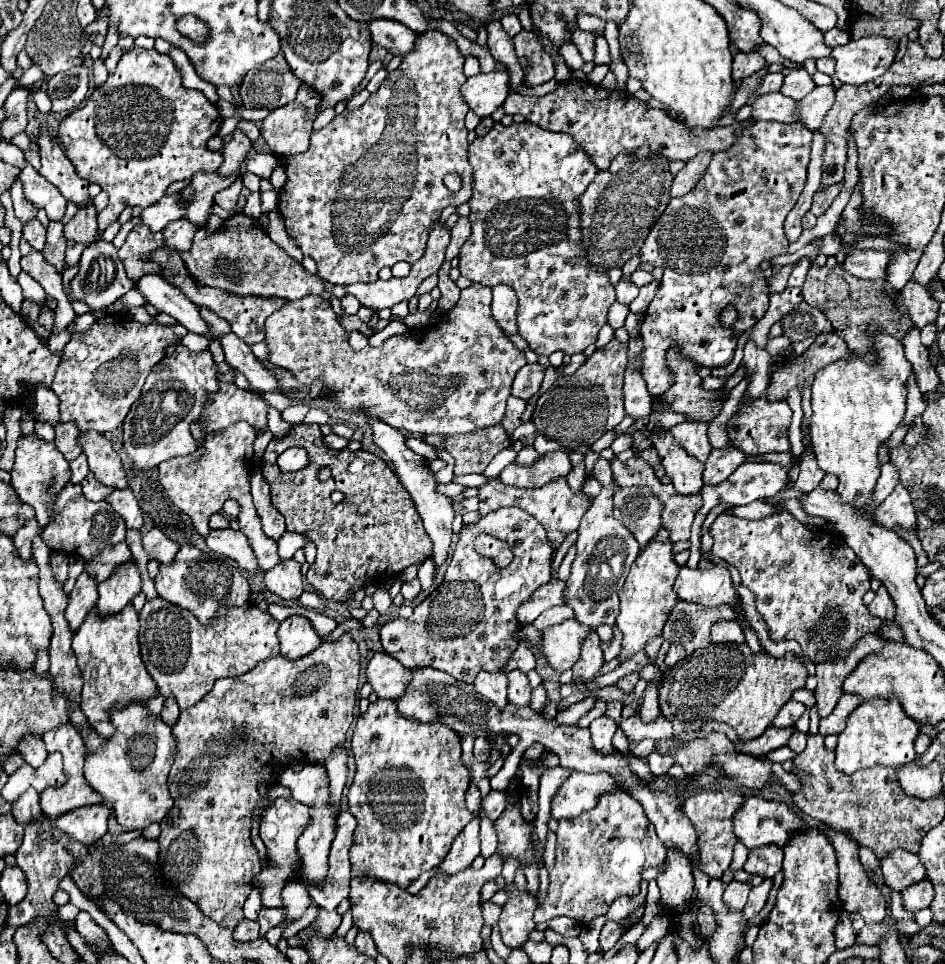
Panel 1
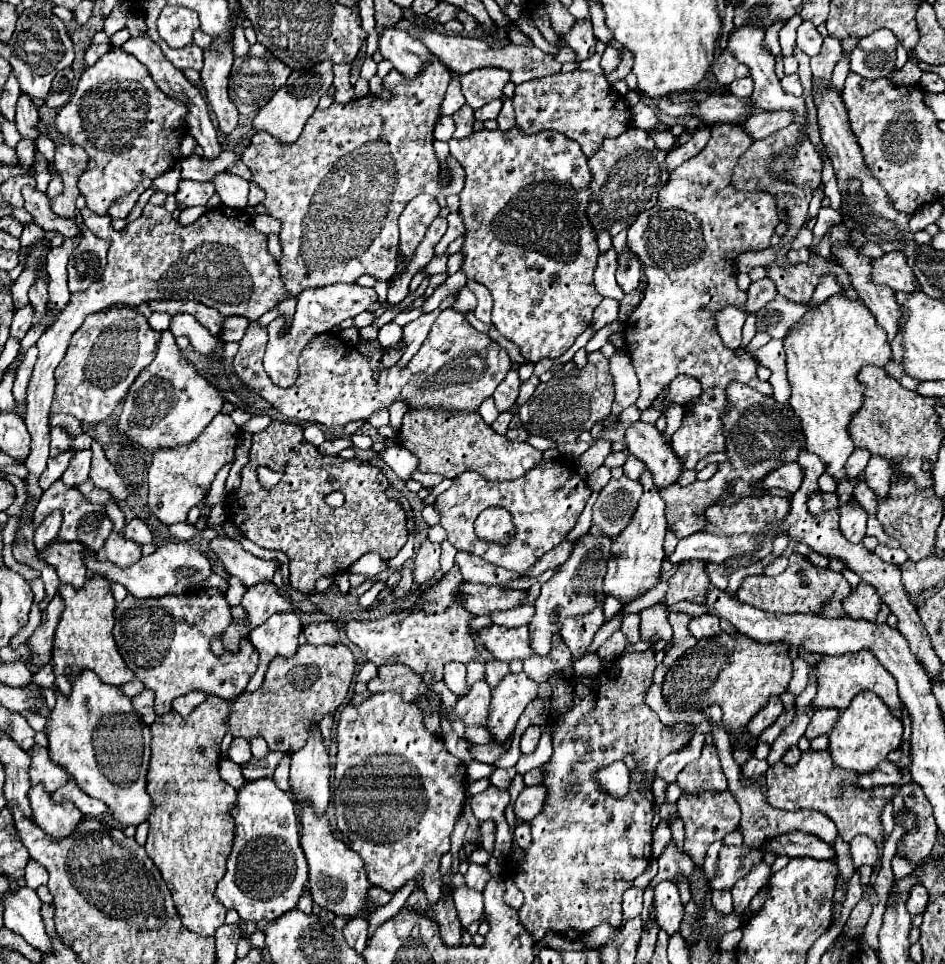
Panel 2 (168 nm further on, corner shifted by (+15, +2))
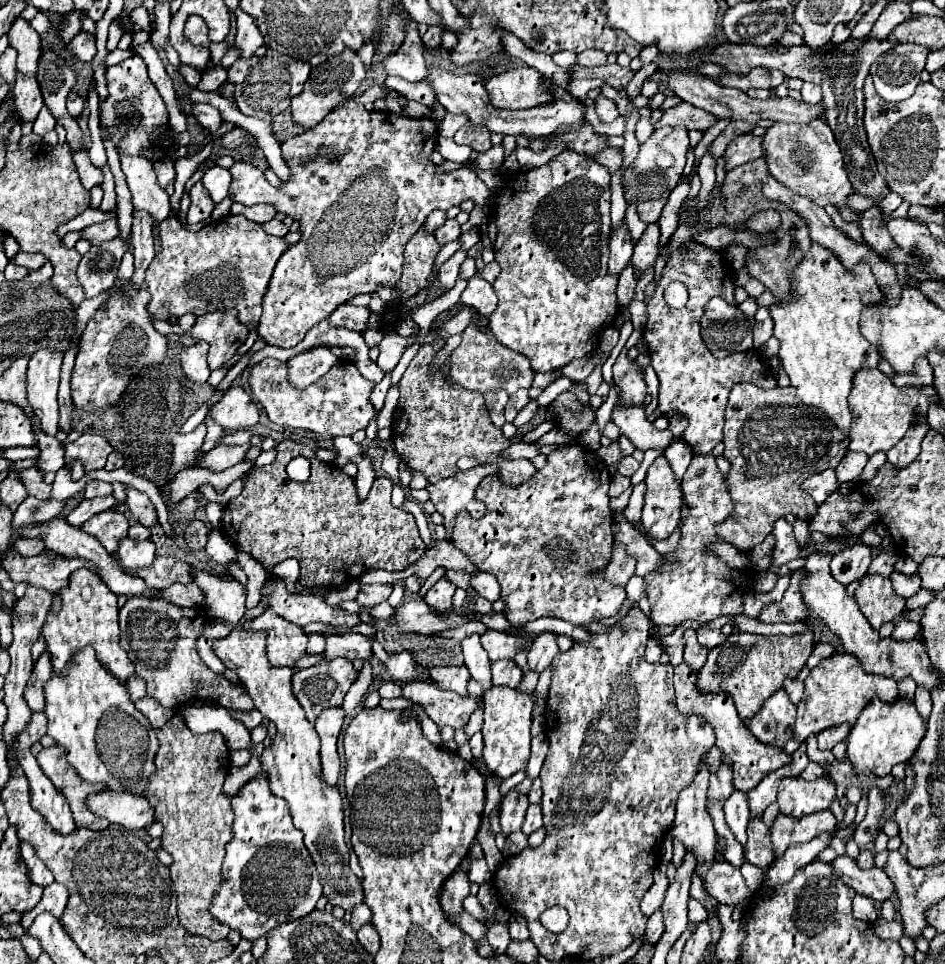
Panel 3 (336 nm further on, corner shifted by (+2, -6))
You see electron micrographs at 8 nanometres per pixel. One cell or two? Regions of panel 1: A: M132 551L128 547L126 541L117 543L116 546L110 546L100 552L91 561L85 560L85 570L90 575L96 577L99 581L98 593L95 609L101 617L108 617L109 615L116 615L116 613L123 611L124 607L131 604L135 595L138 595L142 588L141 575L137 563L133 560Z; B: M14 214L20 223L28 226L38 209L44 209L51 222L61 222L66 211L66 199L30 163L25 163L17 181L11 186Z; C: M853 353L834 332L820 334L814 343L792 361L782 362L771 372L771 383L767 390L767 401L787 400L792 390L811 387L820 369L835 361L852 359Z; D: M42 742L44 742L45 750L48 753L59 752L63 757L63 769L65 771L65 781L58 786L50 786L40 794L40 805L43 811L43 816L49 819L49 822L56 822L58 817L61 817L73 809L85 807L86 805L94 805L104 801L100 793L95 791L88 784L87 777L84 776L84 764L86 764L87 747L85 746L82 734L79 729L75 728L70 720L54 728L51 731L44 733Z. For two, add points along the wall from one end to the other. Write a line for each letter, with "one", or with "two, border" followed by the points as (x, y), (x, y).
A: two, border (132, 560), (128, 560), (118, 566), (107, 578), (99, 582)
B: two, border (17, 180), (21, 182), (23, 195), (38, 208)
C: one
D: one

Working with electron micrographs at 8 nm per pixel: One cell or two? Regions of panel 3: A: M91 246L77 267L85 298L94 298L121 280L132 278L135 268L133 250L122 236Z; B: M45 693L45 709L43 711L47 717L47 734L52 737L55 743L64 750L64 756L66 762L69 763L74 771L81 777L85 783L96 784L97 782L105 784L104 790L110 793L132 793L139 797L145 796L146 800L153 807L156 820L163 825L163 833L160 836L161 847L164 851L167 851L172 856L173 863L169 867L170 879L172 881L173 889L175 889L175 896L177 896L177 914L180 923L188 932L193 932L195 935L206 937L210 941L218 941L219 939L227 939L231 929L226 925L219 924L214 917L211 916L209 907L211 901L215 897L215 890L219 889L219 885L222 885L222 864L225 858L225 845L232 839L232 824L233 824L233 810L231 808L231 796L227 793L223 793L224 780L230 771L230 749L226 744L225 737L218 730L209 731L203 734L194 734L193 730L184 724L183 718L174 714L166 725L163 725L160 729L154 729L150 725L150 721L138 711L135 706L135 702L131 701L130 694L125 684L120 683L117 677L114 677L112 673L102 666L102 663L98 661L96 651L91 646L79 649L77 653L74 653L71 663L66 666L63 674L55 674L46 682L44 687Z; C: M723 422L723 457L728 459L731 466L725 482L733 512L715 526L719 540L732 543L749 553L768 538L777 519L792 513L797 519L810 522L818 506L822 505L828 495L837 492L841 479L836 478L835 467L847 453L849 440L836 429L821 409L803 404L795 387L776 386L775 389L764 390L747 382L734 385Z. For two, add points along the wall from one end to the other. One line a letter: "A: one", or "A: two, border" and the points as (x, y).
A: two, border (130, 247), (122, 255), (115, 279), (116, 284)
B: two, border (155, 730), (158, 748), (154, 754), (154, 769), (149, 775), (143, 795)
C: two, border (834, 468), (826, 468), (821, 472), (810, 475), (800, 484), (800, 488), (818, 505)

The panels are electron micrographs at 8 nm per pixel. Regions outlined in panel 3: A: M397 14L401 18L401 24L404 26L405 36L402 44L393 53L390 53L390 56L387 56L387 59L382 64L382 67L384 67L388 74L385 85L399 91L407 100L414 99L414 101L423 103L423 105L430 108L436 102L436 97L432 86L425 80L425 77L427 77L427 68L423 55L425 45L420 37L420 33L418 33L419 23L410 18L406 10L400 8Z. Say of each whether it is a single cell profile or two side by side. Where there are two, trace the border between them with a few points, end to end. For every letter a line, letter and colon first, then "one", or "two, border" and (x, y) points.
A: two, border (388, 76), (396, 74), (406, 80), (424, 80)

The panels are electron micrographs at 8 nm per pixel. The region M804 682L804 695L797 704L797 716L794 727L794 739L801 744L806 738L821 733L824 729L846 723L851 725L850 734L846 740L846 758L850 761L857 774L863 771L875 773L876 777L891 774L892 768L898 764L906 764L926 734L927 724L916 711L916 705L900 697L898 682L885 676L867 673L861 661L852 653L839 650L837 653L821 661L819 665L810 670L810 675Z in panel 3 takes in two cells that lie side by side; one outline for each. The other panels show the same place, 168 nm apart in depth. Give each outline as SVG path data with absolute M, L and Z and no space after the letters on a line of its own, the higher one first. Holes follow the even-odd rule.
M842 650L821 661L814 669L812 668L810 675L803 682L804 695L797 704L793 734L794 739L801 744L806 742L807 737L815 736L835 725L846 723L854 726L862 710L874 698L884 703L894 703L900 698L898 682L895 679L867 673L854 654Z
M903 697L894 703L884 703L878 698L869 701L854 726L851 726L846 740L846 758L857 774L870 771L876 777L884 777L891 774L895 765L906 764L913 757L927 730L927 724L916 710L916 705Z

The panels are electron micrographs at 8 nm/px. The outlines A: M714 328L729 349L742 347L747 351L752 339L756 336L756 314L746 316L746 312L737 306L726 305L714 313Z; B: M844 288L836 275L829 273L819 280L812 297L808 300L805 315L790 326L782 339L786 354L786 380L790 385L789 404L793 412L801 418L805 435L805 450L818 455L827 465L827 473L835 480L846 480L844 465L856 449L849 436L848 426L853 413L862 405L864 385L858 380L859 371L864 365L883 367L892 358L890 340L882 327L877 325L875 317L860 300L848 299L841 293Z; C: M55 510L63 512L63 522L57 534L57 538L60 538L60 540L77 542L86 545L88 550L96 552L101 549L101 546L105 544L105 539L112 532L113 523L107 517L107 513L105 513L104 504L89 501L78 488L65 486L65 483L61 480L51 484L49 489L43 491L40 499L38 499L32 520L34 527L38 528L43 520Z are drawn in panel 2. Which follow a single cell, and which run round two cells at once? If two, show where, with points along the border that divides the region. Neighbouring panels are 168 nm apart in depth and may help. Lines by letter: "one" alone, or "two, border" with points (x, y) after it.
A: two, border (746, 316), (741, 327), (741, 345)
B: two, border (841, 292), (830, 295), (816, 306), (809, 304)
C: one

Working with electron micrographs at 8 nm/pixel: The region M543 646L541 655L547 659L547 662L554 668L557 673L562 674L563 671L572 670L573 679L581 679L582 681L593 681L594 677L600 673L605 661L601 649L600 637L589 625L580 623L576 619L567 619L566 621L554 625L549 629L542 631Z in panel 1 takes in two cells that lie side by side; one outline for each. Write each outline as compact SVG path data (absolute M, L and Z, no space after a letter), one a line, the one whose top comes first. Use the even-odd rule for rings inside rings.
M575 618L544 629L541 655L557 673L562 674L563 671L570 670L580 659L581 647L589 632L593 630Z
M595 630L589 632L581 647L580 659L571 667L574 674L573 679L581 679L582 681L593 681L594 677L600 673L605 661L603 659L600 637Z

